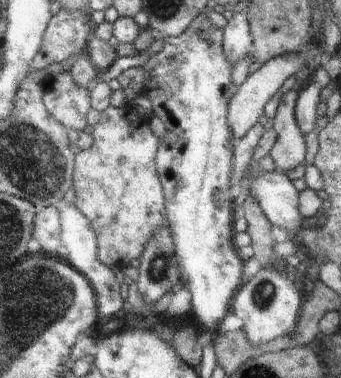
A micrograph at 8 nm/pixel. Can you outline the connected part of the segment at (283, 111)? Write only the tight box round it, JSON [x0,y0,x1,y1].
[269,89,306,170]

